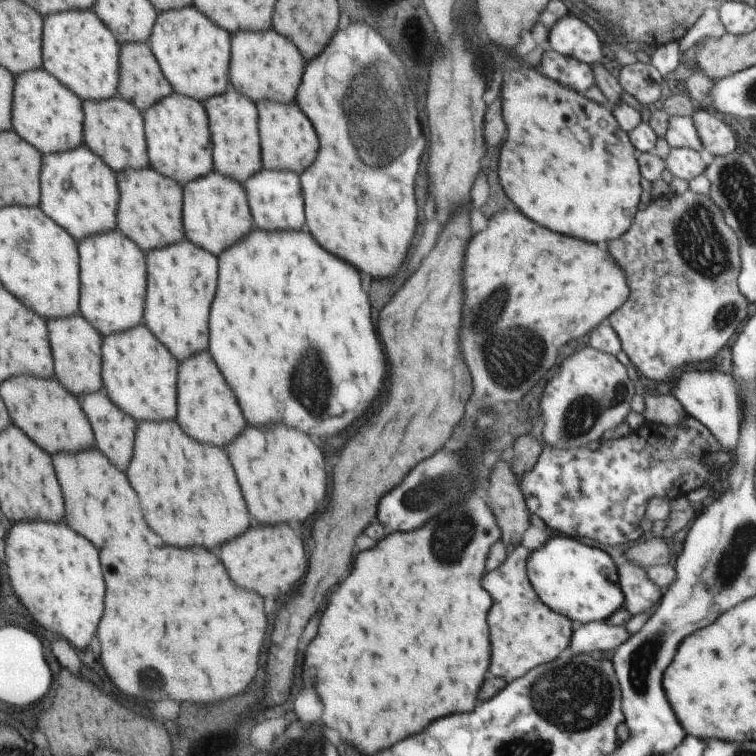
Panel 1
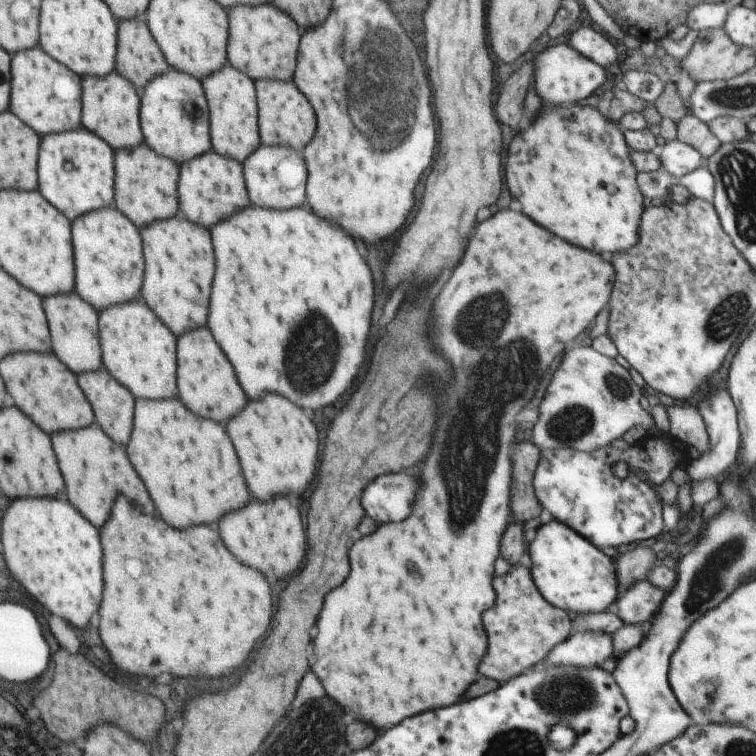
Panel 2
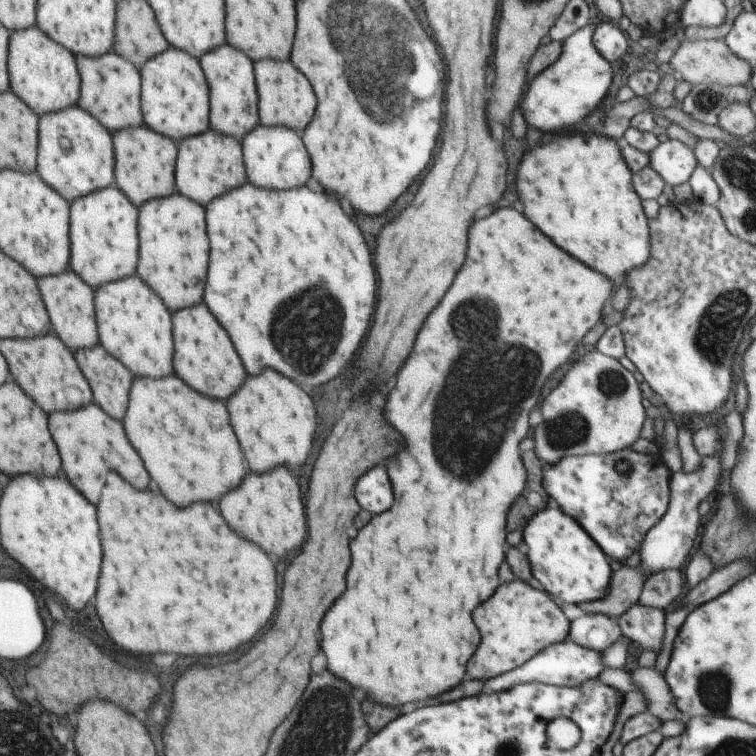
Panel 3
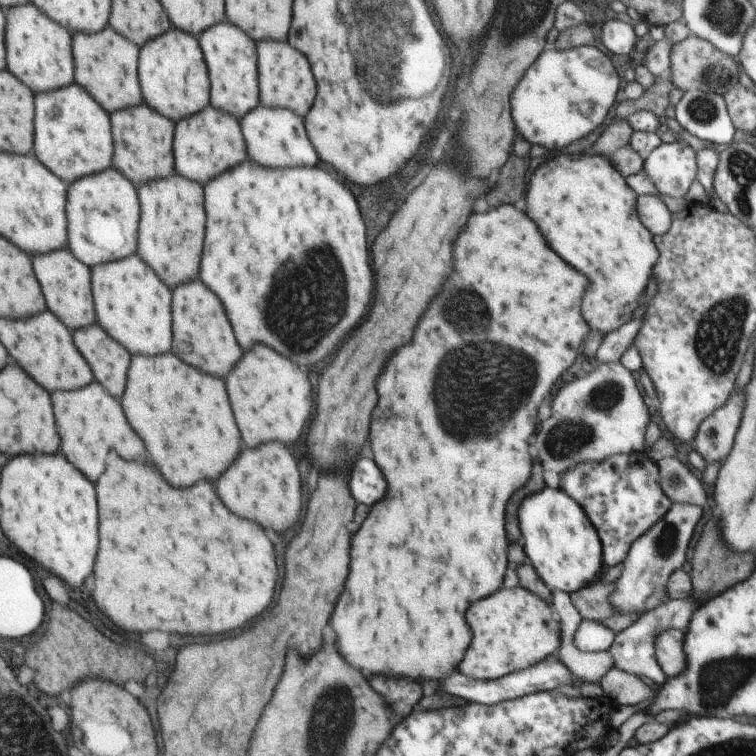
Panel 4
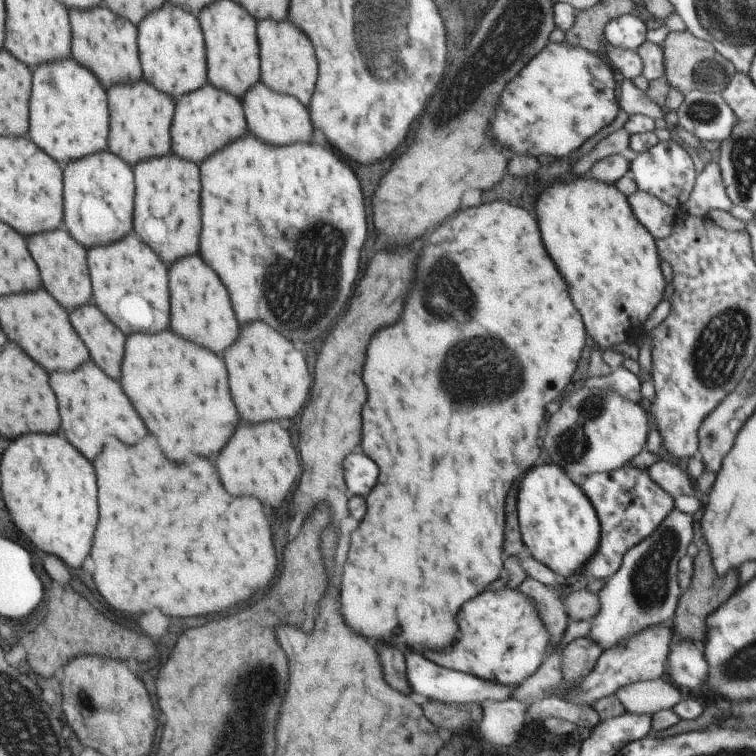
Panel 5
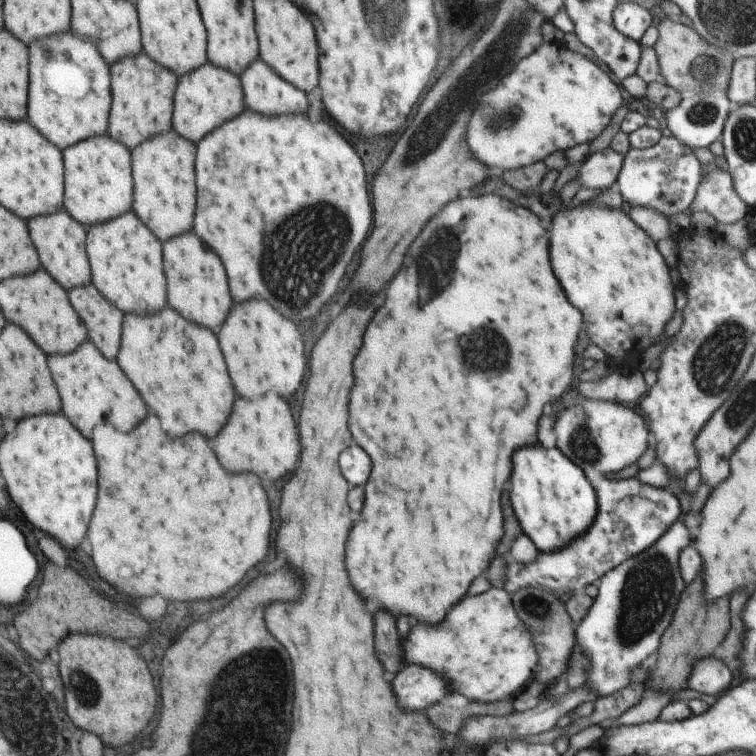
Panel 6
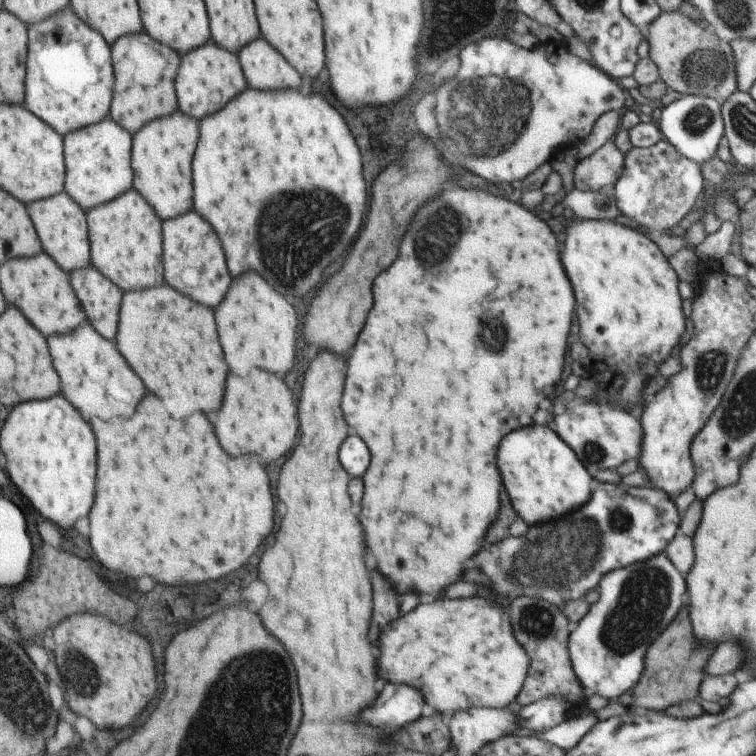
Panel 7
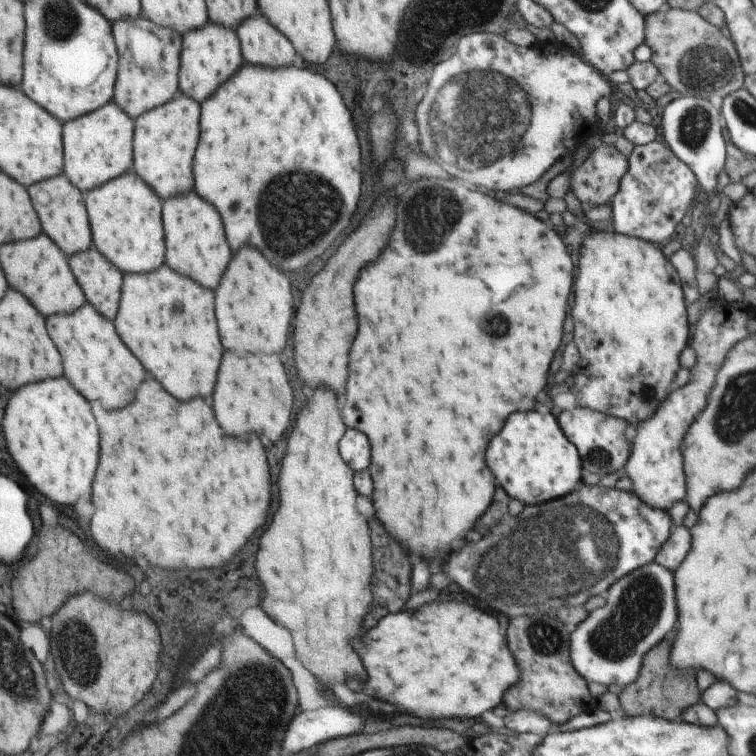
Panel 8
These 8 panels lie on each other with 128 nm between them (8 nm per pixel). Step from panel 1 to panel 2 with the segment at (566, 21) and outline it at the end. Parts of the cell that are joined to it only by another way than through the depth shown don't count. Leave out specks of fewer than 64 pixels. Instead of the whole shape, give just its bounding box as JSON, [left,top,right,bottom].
[567,27,619,67]

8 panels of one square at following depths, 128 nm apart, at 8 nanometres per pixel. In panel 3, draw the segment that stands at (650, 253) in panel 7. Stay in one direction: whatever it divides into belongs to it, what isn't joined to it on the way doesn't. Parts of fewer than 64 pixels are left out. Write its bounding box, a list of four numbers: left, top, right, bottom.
[518,134,650,288]

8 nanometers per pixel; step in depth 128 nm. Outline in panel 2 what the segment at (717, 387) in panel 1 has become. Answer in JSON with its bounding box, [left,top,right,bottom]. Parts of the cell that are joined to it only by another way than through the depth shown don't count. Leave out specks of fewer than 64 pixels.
[686,390,740,482]

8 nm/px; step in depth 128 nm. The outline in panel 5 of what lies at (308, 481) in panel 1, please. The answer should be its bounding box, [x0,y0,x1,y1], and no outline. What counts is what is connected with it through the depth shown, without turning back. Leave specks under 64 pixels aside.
[224,320,312,420]

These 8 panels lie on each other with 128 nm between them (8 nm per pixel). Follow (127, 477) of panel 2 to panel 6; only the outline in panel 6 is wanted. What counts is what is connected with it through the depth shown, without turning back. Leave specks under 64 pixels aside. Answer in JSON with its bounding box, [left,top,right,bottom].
[50,339,146,436]

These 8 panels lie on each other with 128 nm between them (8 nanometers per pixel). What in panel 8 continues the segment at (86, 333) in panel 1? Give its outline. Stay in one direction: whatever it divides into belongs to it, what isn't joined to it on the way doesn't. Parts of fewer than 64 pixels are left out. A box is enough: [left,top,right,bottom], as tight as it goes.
[28,174,93,254]

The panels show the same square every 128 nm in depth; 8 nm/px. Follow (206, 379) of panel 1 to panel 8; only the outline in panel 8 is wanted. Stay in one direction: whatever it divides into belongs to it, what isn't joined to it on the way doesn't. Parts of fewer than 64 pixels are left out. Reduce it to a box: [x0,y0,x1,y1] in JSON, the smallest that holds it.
[166,190,230,290]

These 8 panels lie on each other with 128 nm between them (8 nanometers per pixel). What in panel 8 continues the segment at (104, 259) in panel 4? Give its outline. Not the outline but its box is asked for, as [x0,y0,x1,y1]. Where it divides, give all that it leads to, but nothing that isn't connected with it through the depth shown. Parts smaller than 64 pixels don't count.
[64,102,135,190]

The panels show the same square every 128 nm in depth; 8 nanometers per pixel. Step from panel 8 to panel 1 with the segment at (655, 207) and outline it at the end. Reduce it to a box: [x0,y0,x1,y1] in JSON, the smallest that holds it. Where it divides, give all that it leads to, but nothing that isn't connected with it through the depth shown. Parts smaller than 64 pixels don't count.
[665,146,708,181]

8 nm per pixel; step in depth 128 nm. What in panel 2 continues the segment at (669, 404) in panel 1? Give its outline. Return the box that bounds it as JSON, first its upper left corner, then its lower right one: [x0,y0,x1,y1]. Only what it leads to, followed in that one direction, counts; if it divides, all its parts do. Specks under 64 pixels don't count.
[664,405,709,456]

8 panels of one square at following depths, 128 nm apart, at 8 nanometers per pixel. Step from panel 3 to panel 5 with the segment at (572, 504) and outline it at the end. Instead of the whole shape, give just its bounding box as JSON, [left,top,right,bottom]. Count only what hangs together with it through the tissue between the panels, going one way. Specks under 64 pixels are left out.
[578,461,675,580]

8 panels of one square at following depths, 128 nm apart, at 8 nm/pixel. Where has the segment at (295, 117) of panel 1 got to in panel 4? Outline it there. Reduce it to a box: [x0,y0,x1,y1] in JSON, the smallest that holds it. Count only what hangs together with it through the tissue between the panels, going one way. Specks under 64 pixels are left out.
[257,42,316,114]

